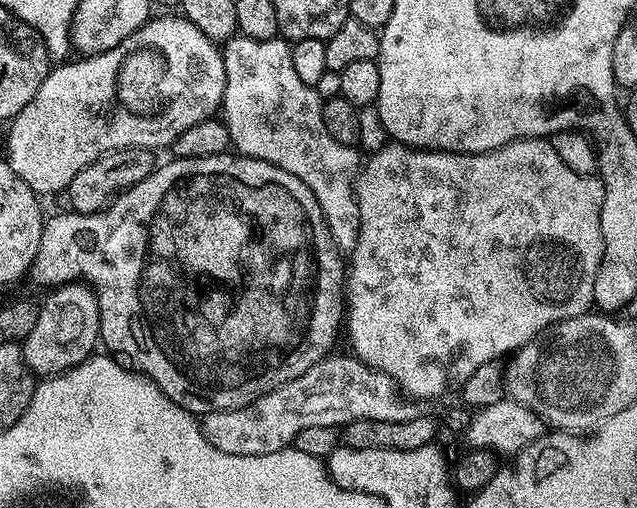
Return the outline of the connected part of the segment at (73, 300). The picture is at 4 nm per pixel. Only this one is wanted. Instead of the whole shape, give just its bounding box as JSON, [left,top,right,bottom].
[22,282,100,378]

